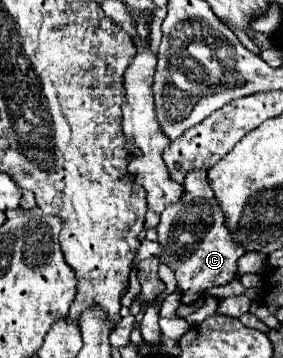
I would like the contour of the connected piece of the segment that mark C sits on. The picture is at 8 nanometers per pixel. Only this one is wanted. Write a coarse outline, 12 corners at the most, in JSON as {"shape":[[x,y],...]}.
{"shape":[[207,173],[185,177],[161,213],[163,263],[183,303],[235,277],[231,241]]}

